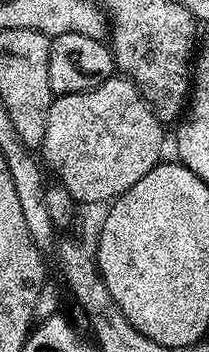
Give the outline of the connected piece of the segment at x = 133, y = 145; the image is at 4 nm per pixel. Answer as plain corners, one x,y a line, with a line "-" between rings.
114,75
110,79
106,79
106,83
94,87
90,91
62,93
53,100
50,111
48,112
48,118
46,119
46,139
42,146
42,161
50,170
50,173
50,168
52,168
53,175
60,177
59,184
69,192
72,198
101,197
104,203
108,203
119,197
120,194
125,193
130,187
134,187
134,183
138,183
138,179
142,179
142,175
146,175
146,171
150,171
155,165
161,164
162,157
160,157
160,148
164,145
164,131
166,131
165,126
157,119
148,102
142,98
139,89
130,80
126,79
126,77

